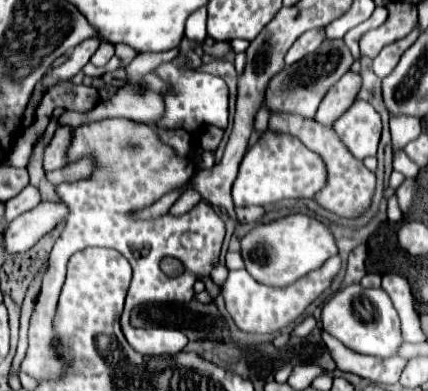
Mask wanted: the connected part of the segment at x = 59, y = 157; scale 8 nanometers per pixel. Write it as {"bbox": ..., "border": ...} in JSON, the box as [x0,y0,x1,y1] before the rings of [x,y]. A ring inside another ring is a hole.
{"bbox":[43,125,73,171],"border":[[[61,125],[55,131],[55,137],[45,149],[45,159],[43,159],[45,171],[65,167],[65,151],[69,151],[69,131],[73,131],[73,125]]]}

